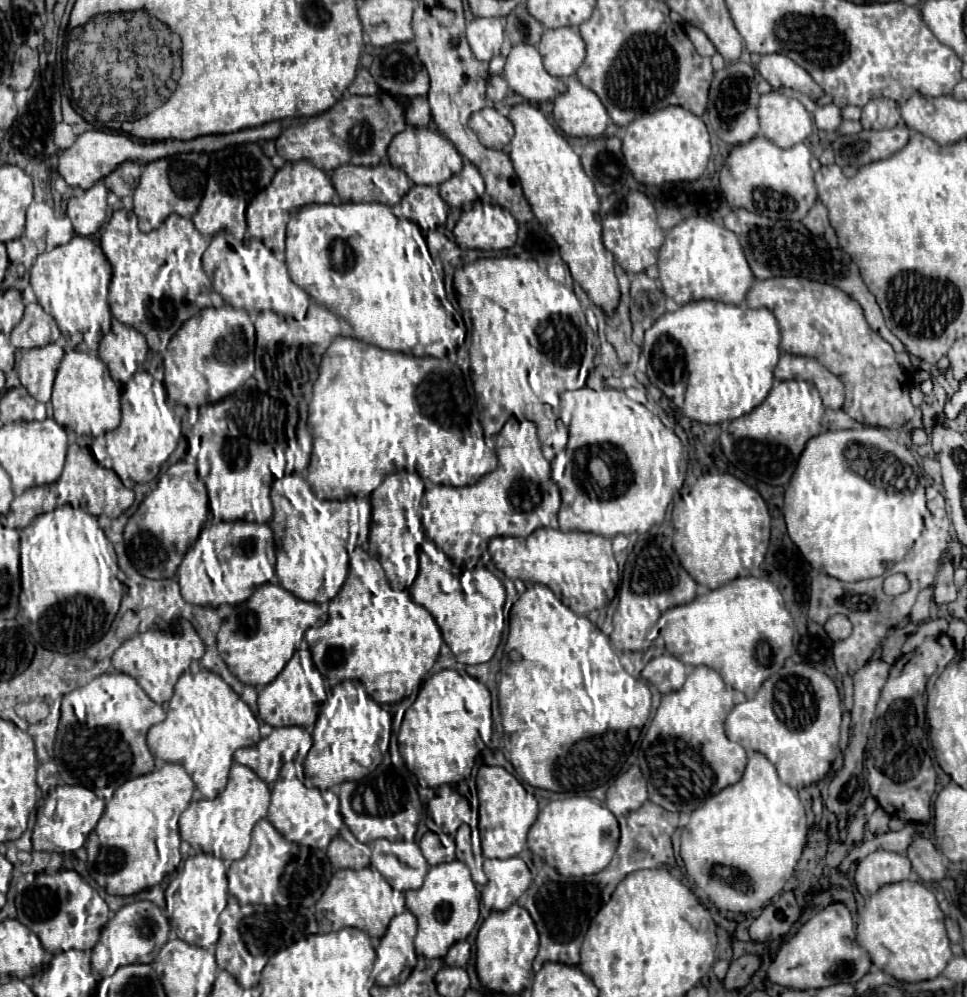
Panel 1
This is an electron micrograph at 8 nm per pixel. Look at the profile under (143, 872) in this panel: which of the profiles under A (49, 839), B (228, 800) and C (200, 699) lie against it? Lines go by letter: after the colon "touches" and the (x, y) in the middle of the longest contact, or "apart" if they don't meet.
A: touches (100, 815)
B: touches (180, 816)
C: touches (191, 777)

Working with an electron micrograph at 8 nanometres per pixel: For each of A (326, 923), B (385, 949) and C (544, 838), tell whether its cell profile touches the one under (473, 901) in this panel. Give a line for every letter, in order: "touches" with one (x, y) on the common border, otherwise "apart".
A: touches (405, 901)
B: touches (413, 943)
C: apart

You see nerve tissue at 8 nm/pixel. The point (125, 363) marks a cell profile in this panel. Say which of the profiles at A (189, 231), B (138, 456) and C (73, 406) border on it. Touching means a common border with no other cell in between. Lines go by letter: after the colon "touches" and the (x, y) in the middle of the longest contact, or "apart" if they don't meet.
A: touches (134, 330)
B: touches (129, 378)
C: touches (107, 369)

